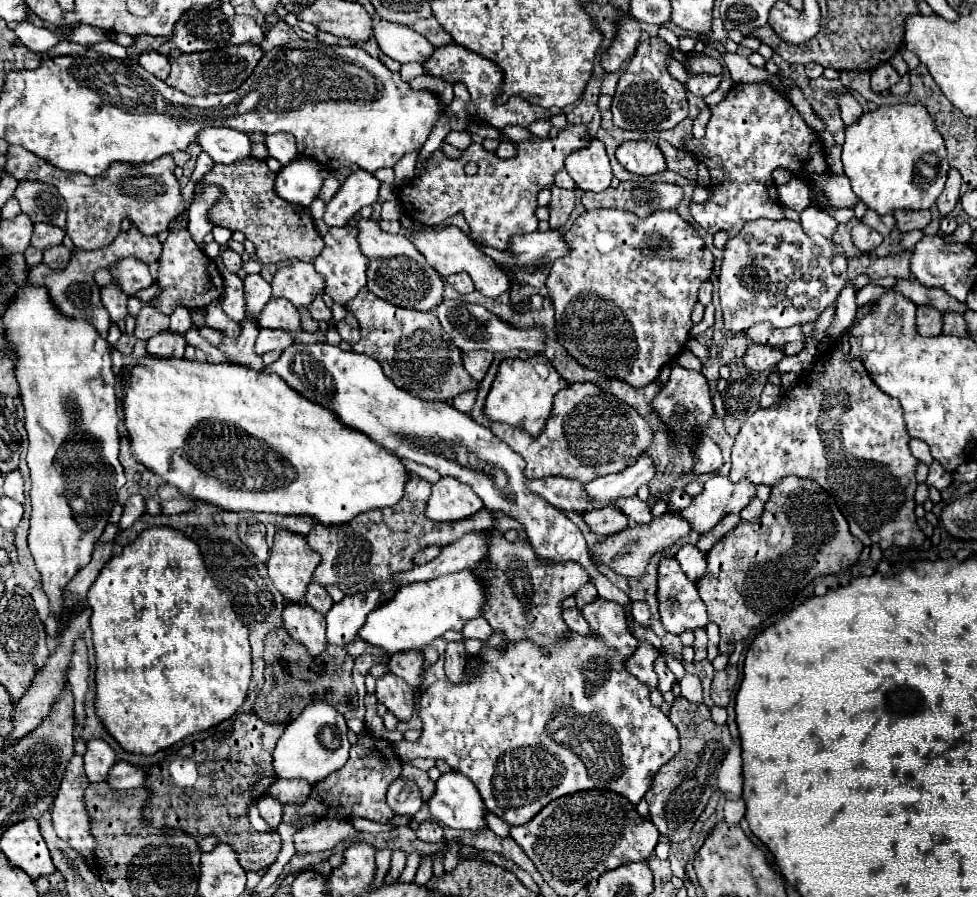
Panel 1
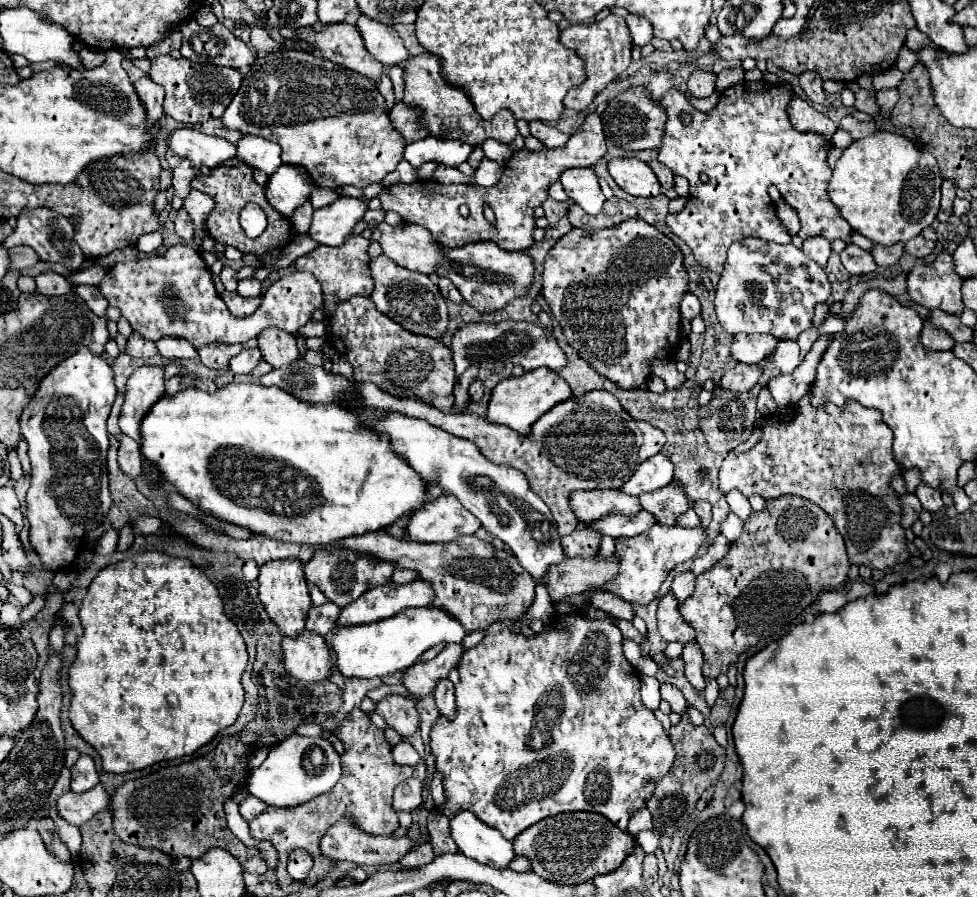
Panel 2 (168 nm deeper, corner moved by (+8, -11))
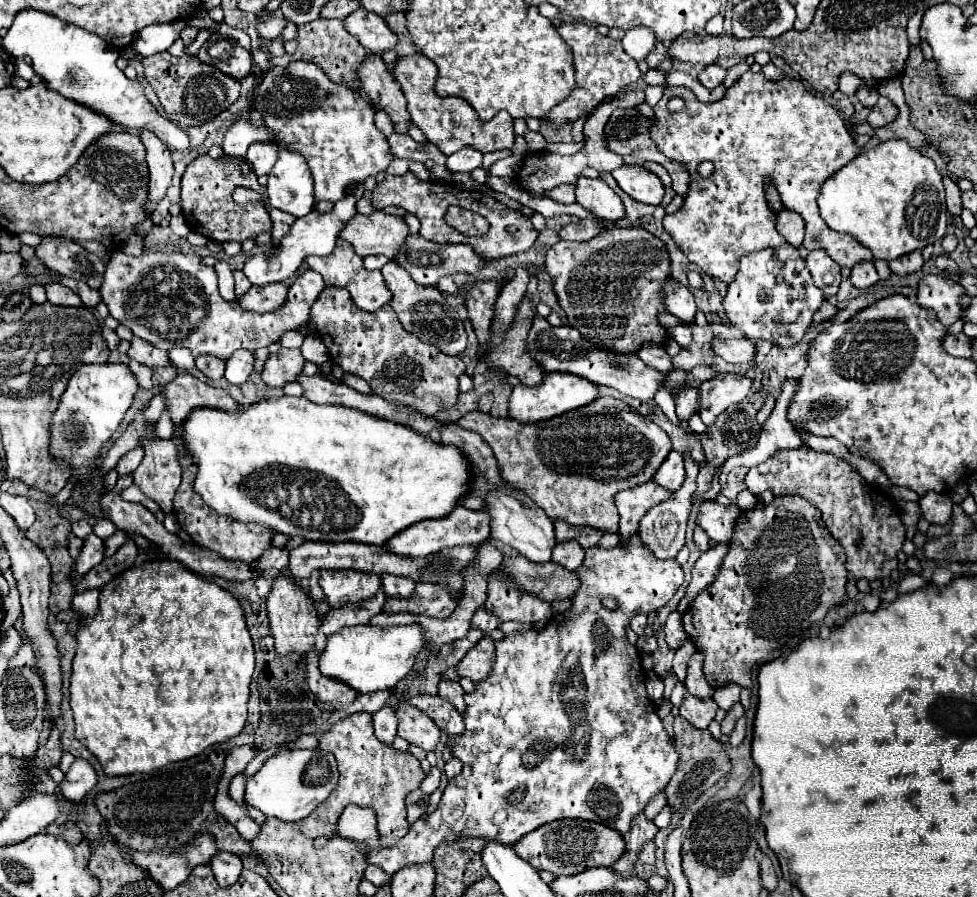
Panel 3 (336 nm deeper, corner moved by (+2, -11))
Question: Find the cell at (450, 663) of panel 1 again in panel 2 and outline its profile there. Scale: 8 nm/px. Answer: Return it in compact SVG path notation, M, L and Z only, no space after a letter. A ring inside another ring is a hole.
M446 678L444 682L438 682L434 688L434 702L436 708L442 716L454 718L456 716L456 706L454 706L454 684Z

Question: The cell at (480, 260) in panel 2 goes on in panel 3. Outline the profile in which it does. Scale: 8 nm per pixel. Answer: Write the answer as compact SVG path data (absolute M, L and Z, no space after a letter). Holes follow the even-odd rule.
M414 234L406 240L406 250L398 256L396 264L404 266L418 284L432 284L434 286L434 284L438 284L438 280L442 276L454 276L458 272L466 272L470 276L476 276L488 262L470 244L434 244L426 238L422 238L420 234Z

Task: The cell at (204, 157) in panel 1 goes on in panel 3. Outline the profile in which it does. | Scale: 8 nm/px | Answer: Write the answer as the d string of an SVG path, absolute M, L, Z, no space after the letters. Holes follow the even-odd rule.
M183 215L171 217L169 226L178 237L186 237L191 232Z

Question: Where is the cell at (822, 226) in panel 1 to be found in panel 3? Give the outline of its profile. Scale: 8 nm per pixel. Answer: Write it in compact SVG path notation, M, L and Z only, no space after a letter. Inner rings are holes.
M812 250L806 258L806 266L814 278L814 284L824 292L824 296L836 296L842 274L840 266L826 254L826 250Z

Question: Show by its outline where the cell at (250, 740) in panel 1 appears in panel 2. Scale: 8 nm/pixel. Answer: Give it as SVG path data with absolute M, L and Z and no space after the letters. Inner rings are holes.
M232 736L232 742L220 742L212 754L204 754L208 766L200 766L200 762L184 762L184 766L180 766L180 758L176 758L172 762L162 762L160 768L148 776L124 782L110 800L116 836L122 842L140 848L156 848L174 858L188 856L194 860L210 848L222 848L240 862L244 872L264 874L268 866L260 850L244 846L226 826L224 814L226 798L232 798L248 784L250 752L252 746Z

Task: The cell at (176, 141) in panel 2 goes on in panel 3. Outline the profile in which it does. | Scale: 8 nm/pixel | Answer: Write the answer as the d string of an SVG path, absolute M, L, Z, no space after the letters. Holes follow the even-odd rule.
M20 10L8 34L2 38L2 46L6 46L6 50L16 58L28 56L32 60L34 72L44 78L48 88L56 90L64 98L72 98L80 104L90 106L92 110L118 122L124 130L136 132L140 128L148 128L164 144L180 152L190 148L190 136L164 116L156 114L156 108L146 100L140 82L128 80L124 72L116 68L116 58L120 56L118 50L108 46L96 34L62 22L60 18L54 18L46 12Z

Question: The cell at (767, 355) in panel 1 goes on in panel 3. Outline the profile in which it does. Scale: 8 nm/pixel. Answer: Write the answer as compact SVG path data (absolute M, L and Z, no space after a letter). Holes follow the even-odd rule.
M722 372L712 380L702 382L700 386L700 418L706 426L712 426L716 416L724 412L730 404L742 402L752 388L752 378L734 374L734 372Z

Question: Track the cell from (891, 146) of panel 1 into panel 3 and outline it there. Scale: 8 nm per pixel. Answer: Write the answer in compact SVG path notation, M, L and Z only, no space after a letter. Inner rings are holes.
M886 140L874 146L872 150L858 154L856 160L850 160L834 176L830 176L822 184L818 206L820 206L820 216L832 230L852 234L858 242L862 242L872 250L874 258L894 260L902 254L922 250L924 246L938 242L946 234L948 212L944 200L946 198L944 198L942 176L936 170L932 158L928 158L920 150L914 150L908 142Z

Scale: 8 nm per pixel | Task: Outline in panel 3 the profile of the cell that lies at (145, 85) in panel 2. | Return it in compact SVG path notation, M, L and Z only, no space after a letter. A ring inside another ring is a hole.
M140 130L140 138L142 144L146 146L146 162L150 168L150 194L148 194L148 202L146 202L146 210L148 214L154 212L156 204L162 200L162 196L166 194L166 188L170 186L174 168L172 168L172 158L170 158L170 150L168 146L150 130Z

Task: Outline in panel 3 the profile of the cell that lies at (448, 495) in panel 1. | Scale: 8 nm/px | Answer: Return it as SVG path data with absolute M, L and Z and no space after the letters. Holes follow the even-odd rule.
M458 506L446 518L422 520L422 522L416 522L414 526L402 530L402 534L396 534L394 538L390 538L390 542L386 542L386 548L394 554L400 554L400 556L422 558L422 556L428 556L428 554L438 552L442 548L448 548L448 546L458 546L458 544L478 546L488 536L490 536L490 516L484 510L476 512L476 510L468 510L468 508Z

